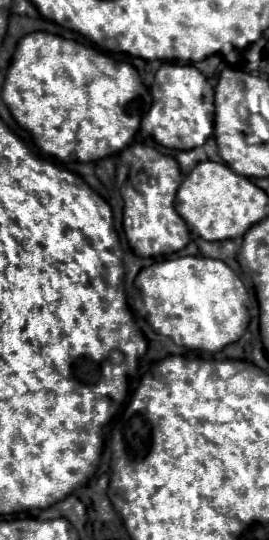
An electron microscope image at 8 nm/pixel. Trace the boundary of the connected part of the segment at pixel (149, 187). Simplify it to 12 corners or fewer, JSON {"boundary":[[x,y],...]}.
{"boundary":[[152,146],[120,152],[116,176],[134,254],[190,242],[174,210],[178,162]]}

